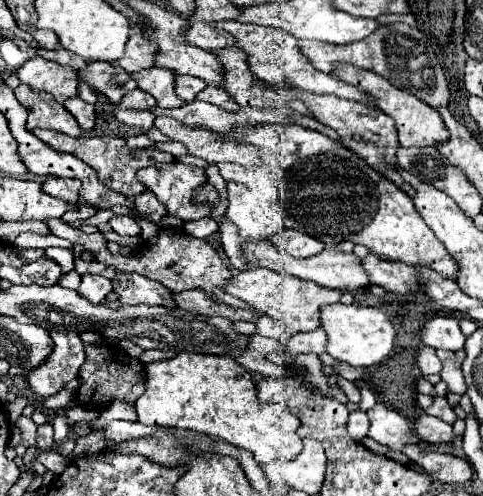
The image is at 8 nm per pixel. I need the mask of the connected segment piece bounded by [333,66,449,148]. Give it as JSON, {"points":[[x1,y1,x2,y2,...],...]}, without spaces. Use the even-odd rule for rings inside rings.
{"points":[[339,66,339,70,335,70,333,76,337,76,339,80,343,80,343,82,347,82,351,86,361,86,363,90,371,92,377,98,377,108,397,122,399,144,403,148,411,148,411,146,439,146,439,144,447,142,449,132,447,132,445,124,443,124,441,114,435,108,431,108,425,102,421,102,417,96,395,88,391,82,387,82,379,74,373,74,369,70,359,70,355,66]]}

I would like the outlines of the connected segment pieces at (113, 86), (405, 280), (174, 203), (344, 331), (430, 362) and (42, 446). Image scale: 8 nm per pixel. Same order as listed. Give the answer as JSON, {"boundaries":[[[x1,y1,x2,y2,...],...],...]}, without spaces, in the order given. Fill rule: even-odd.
{"boundaries":[[[89,62,87,68,79,70,79,76,91,88,105,94,113,104,119,104,127,92,137,88,137,82,127,72,109,62]],[[375,254,365,256,363,266,369,272,371,284,379,284,387,292,395,292,401,296,421,292,419,270,415,266,393,262,393,260,383,260]],[[173,162,171,166,151,166,151,168,143,168,139,170,139,182,143,182,167,208,169,214,173,216,179,216,183,220,199,220,199,218,205,218,211,214,211,206,209,204,197,204,195,202,195,192,201,184,207,182,207,176,205,176,205,170,203,168,197,168,197,166,187,166,187,164,181,164,181,162]],[[329,304,321,308,321,328,327,332,327,352,351,366,375,366,383,362,395,342,395,326,381,308,357,304]],[[419,344,419,348,417,348,417,364,419,364,419,370,423,374,439,374,443,368,435,350,425,346,425,344]],[[49,422,37,426,37,444,39,450,49,450,53,446,53,426]]]}

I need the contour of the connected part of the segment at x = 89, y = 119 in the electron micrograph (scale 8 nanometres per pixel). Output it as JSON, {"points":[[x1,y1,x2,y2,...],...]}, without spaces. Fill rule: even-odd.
{"points":[[75,96,75,98,69,98,63,106,73,114,73,118,81,126,81,130,91,130,93,128,93,124,95,124,95,108,91,104,87,104,79,96]]}

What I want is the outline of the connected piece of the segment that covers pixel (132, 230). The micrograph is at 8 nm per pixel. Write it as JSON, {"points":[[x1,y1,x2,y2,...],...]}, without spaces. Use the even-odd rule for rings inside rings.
{"points":[[113,216,109,220,109,224,121,236,139,236,141,234,139,224,133,218,129,218,129,216]]}

